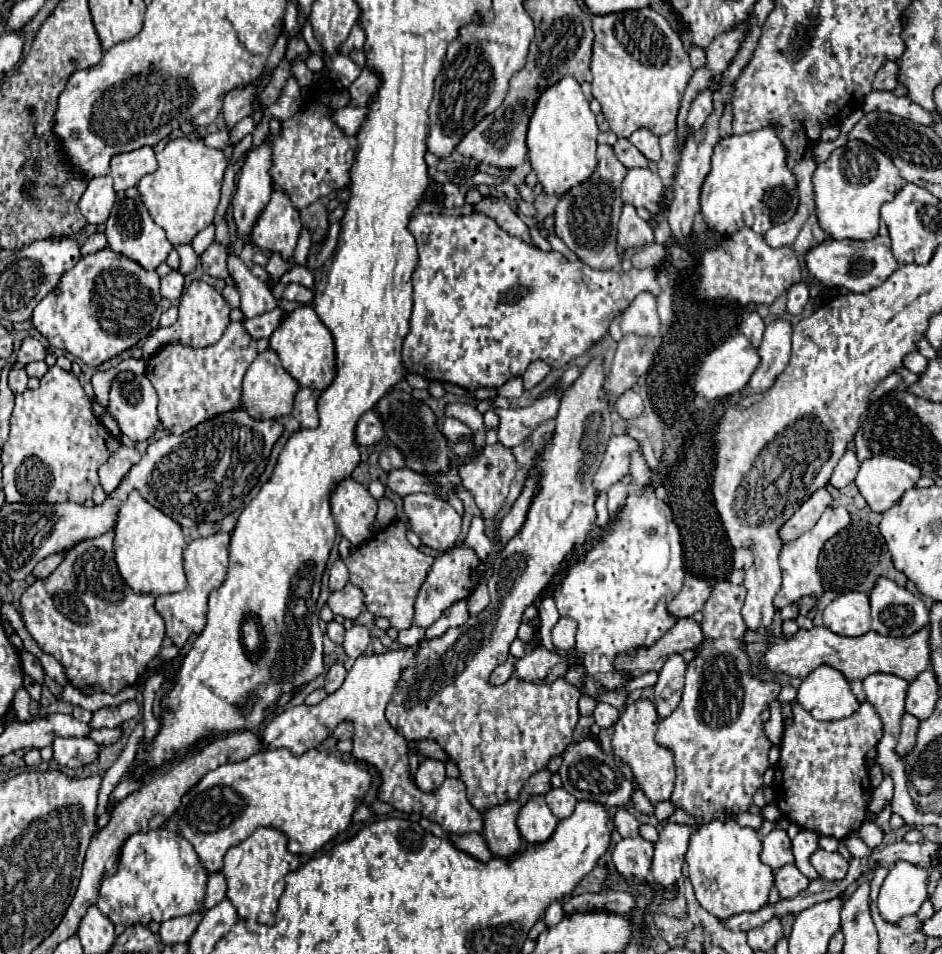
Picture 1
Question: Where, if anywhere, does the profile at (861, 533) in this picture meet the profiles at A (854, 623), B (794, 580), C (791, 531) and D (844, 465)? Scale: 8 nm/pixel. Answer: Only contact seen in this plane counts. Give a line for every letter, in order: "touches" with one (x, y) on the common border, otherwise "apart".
A: touches (854, 591)
B: touches (823, 548)
C: apart
D: apart

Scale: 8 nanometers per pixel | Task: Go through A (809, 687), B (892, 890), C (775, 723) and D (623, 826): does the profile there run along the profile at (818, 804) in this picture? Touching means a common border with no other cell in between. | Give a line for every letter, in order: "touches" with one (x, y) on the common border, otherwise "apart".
A: touches (825, 720)
B: apart
C: touches (782, 733)
D: apart

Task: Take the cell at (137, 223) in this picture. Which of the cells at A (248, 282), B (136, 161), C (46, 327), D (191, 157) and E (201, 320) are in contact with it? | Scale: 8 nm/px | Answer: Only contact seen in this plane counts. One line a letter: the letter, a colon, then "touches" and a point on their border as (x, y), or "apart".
A: apart
B: touches (127, 188)
C: touches (131, 259)
D: touches (153, 219)
E: apart

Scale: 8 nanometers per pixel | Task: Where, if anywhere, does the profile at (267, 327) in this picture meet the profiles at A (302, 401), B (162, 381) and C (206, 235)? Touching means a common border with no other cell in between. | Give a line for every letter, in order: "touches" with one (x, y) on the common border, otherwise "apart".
A: apart
B: touches (248, 333)
C: apart

